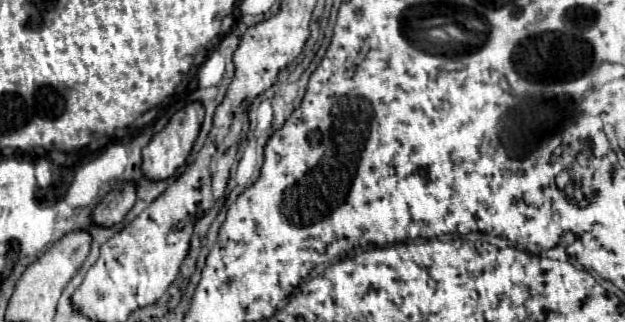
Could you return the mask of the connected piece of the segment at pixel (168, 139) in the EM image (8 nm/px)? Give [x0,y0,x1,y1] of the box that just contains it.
[142,102,204,180]

